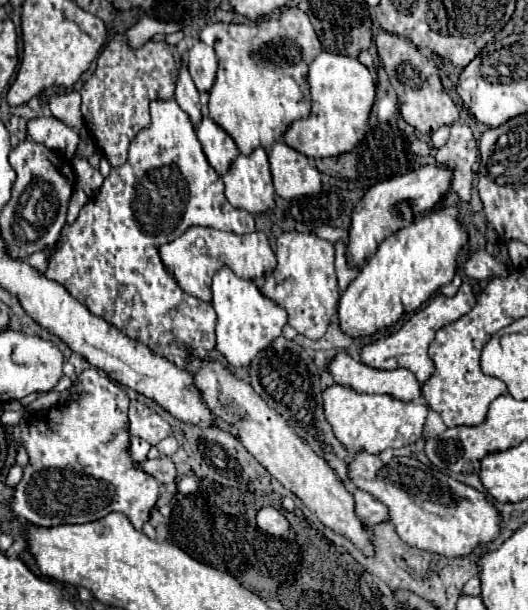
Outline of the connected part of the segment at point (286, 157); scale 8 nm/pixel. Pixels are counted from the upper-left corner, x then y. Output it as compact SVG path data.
M276 141L272 145L268 163L276 195L282 199L314 195L320 191L320 173L312 161L282 141Z

